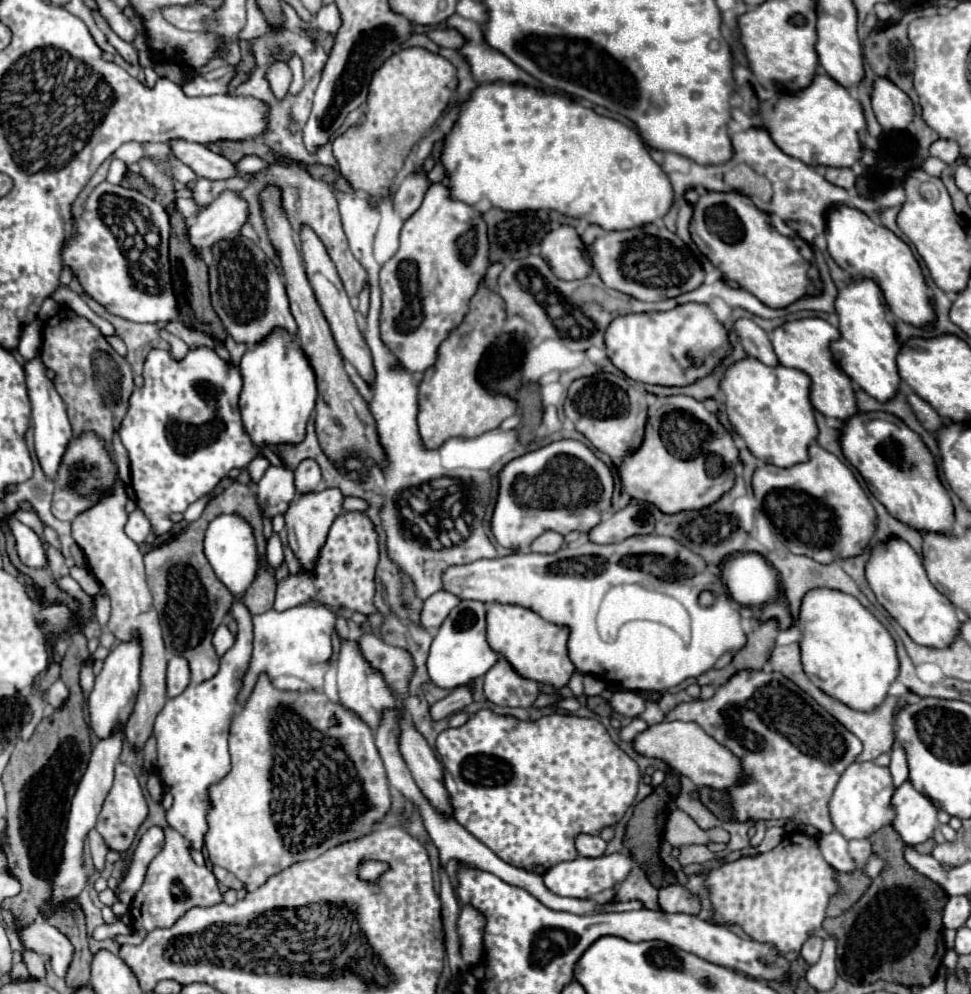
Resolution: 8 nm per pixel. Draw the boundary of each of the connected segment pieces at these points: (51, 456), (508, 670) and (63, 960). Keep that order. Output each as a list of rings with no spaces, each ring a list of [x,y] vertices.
[[[35,356],[33,360],[25,360],[25,376],[27,376],[27,390],[29,390],[29,400],[31,400],[31,424],[35,430],[35,452],[39,458],[39,464],[43,468],[43,472],[47,474],[47,478],[55,478],[57,474],[57,466],[61,464],[61,454],[65,454],[65,446],[69,444],[73,432],[71,432],[71,424],[67,420],[67,412],[65,412],[65,404],[61,400],[61,396],[57,394],[53,382],[47,378],[45,374],[45,364],[41,362],[39,356]]]
[[[505,658],[485,674],[485,696],[497,706],[529,708],[541,692],[541,684],[523,678]]]
[[[35,920],[31,926],[21,928],[17,936],[25,948],[49,956],[55,974],[59,978],[65,978],[73,958],[73,944],[65,934],[61,934],[57,928],[53,928],[47,922]]]

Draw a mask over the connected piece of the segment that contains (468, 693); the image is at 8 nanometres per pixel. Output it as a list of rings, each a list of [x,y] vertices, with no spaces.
[[[463,684],[463,686],[457,686],[453,688],[443,700],[439,700],[437,704],[431,706],[431,716],[435,720],[439,718],[445,718],[449,714],[455,714],[455,712],[461,712],[465,706],[469,706],[473,702],[473,686],[471,684]]]

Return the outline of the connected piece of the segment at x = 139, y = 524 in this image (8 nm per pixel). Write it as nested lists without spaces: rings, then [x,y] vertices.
[[[135,508],[135,510],[129,514],[129,520],[127,520],[127,524],[125,524],[125,534],[127,534],[133,542],[143,544],[145,538],[149,536],[149,532],[151,532],[151,522],[147,520],[147,516],[145,516],[139,508]]]

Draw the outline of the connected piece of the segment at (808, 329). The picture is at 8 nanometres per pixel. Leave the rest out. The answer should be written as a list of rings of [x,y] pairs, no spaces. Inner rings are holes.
[[[821,318],[795,320],[791,324],[787,322],[785,326],[779,326],[777,330],[771,332],[771,342],[773,342],[775,354],[781,362],[781,366],[795,368],[795,370],[801,370],[801,372],[811,376],[811,380],[813,380],[811,404],[815,406],[815,410],[827,418],[835,418],[839,422],[845,422],[847,418],[857,414],[859,408],[855,402],[855,390],[853,390],[851,378],[833,360],[833,354],[829,348],[831,342],[835,342],[839,338],[841,338],[839,330]]]

